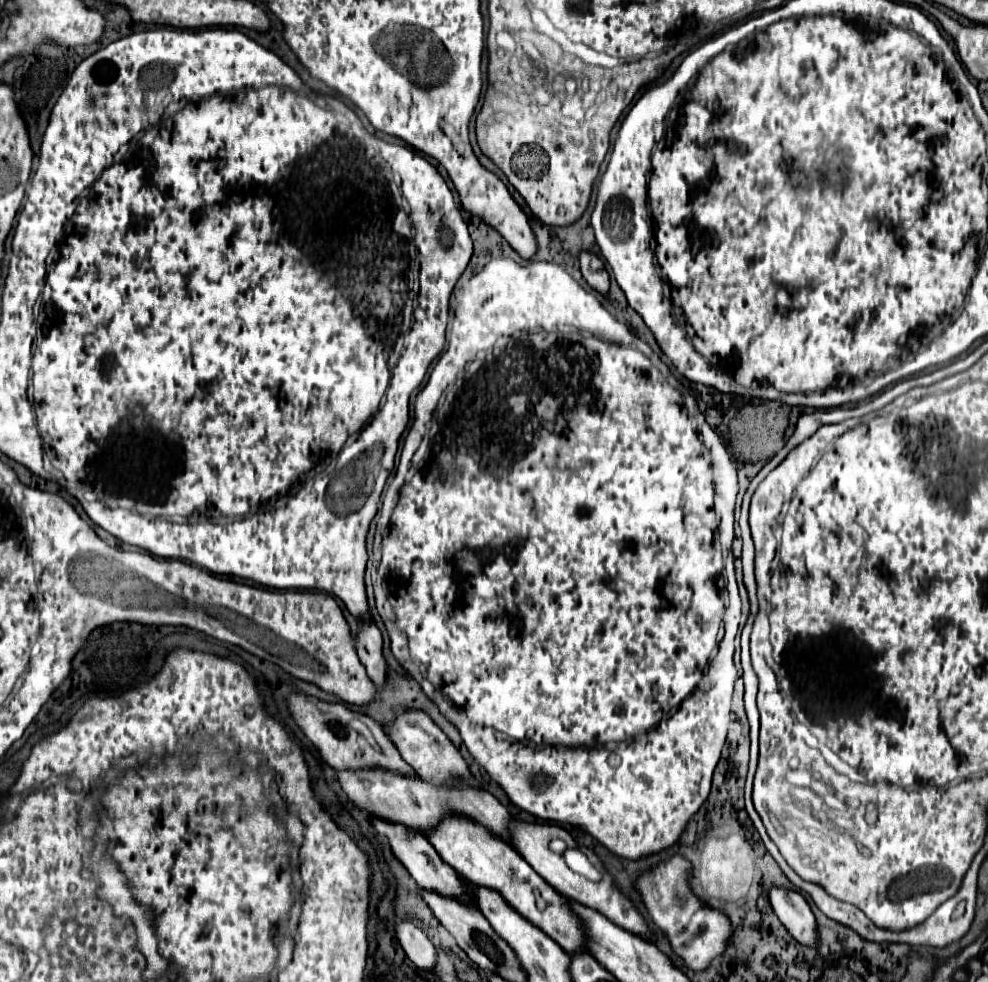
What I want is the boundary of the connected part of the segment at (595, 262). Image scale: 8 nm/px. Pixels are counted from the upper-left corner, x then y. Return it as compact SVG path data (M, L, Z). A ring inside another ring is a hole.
M580 251L580 271L592 289L600 291L602 295L608 293L608 287L610 287L608 273L598 255L594 255L590 251Z

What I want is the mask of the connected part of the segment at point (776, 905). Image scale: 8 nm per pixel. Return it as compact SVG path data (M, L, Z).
M772 885L768 895L770 895L774 913L784 923L784 927L792 933L792 937L808 947L816 947L818 945L816 919L810 911L810 905L802 897L802 893Z

